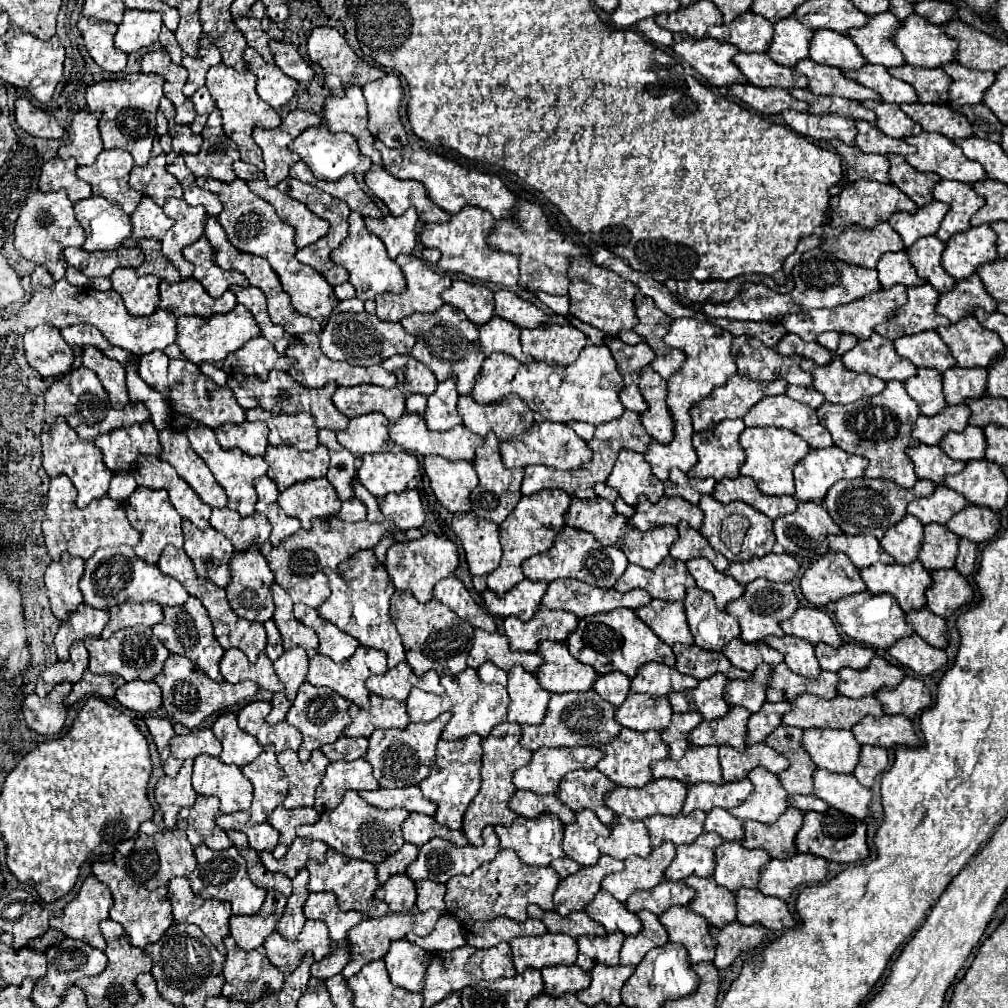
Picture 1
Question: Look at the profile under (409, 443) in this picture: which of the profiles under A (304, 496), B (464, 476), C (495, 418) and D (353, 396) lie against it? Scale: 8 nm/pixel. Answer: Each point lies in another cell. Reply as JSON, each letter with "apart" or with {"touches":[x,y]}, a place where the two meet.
{"A":"apart","B":{"touches":[447,458]},"C":{"touches":[472,431]},"D":{"touches":[399,418]}}

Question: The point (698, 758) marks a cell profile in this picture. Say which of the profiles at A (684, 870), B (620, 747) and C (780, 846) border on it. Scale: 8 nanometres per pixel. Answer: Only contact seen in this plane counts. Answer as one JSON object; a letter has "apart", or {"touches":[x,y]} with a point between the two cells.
{"A":"apart","B":{"touches":[653,762]},"C":"apart"}

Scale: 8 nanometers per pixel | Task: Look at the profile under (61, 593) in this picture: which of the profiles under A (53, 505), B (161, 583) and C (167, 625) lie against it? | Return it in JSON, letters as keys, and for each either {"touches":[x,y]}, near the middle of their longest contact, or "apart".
{"A":{"touches":[71,555]},"B":{"touches":[79,581]},"C":"apart"}

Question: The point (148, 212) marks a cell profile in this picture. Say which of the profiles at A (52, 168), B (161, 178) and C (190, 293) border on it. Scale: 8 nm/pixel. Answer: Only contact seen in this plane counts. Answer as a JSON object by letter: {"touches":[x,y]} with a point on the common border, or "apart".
{"A":"apart","B":{"touches":[152,199]},"C":"apart"}

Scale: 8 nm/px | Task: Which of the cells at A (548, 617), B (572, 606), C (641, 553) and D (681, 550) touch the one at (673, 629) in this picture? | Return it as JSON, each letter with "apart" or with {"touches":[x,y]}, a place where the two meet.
{"A":"apart","B":{"touches":[644,605]},"C":"apart","D":"apart"}

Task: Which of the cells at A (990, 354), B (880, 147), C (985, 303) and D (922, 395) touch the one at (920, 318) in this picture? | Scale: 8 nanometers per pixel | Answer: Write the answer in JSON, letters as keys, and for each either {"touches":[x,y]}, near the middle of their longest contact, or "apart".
{"A":{"touches":[944,326]},"B":"apart","C":{"touches":[941,314]},"D":"apart"}

